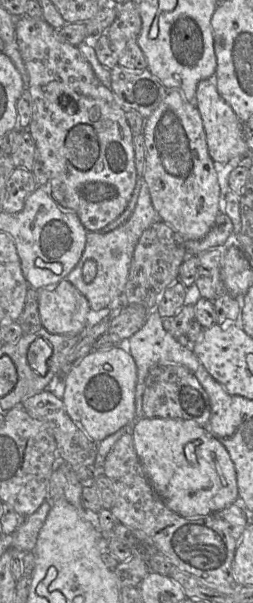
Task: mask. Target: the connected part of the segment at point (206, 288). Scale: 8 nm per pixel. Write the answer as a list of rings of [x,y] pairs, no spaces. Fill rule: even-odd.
[[[225,245],[204,251],[197,255],[198,270],[195,284],[202,298],[214,301],[227,293],[221,279],[221,261],[225,254]]]

